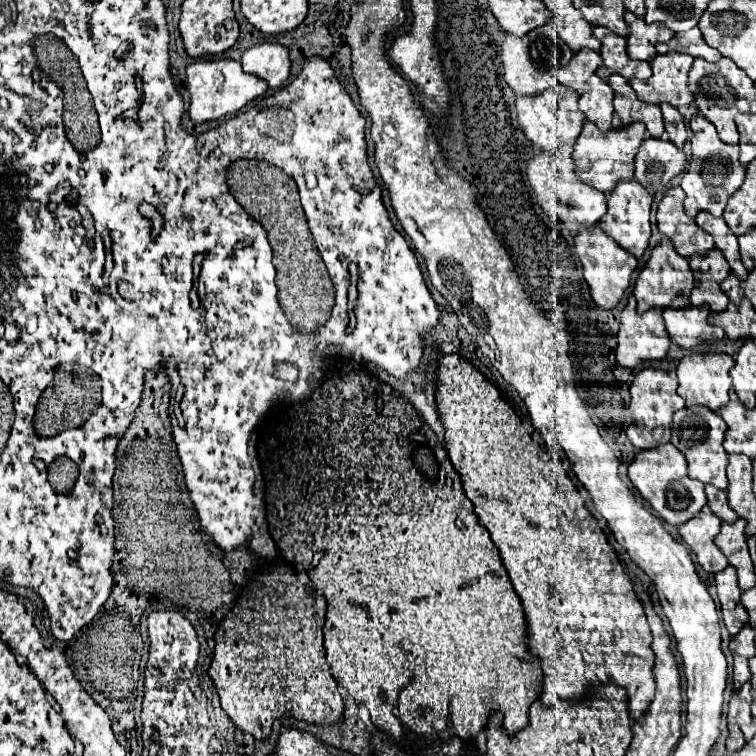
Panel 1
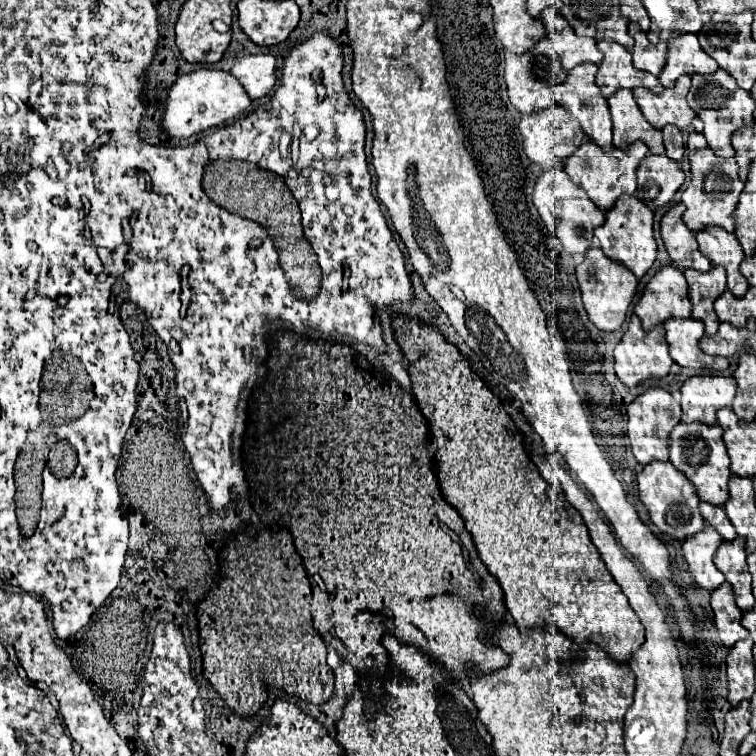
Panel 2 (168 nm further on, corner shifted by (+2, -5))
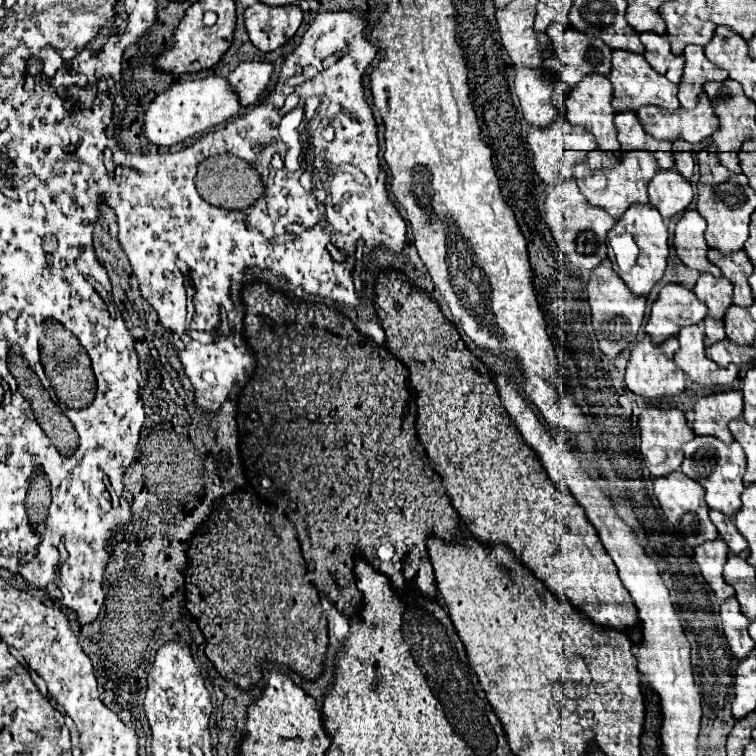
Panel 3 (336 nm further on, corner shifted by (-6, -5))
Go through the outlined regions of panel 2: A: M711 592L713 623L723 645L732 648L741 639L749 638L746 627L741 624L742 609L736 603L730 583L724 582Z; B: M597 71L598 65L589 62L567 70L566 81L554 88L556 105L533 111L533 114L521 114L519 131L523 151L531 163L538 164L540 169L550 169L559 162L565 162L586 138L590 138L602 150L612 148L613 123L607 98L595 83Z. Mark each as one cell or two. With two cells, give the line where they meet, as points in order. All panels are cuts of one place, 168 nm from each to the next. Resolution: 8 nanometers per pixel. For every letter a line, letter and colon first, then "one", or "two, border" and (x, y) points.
A: one
B: two, border (556, 103), (561, 105), (577, 121), (586, 137)

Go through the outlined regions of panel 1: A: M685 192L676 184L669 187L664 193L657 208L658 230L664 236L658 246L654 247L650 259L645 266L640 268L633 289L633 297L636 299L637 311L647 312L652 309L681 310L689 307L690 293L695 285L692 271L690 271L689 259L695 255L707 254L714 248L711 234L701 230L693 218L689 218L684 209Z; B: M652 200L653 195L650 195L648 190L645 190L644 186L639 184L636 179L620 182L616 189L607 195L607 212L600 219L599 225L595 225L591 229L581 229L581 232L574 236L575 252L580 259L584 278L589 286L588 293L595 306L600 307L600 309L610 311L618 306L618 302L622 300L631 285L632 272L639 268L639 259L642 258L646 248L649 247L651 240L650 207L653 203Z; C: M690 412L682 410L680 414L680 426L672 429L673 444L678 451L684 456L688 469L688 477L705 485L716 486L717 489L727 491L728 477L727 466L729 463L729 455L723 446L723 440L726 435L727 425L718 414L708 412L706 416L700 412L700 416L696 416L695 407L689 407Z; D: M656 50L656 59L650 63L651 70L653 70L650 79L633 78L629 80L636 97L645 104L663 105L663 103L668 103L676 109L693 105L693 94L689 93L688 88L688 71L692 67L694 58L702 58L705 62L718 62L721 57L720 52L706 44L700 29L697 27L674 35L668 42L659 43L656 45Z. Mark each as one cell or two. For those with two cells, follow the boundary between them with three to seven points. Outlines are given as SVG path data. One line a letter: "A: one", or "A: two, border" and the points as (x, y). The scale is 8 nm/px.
A: two, border (664, 237), (668, 239), (677, 253), (688, 259)
B: two, border (598, 226), (621, 247), (638, 259)
C: one
D: two, border (657, 55), (681, 52), (688, 53), (693, 58)

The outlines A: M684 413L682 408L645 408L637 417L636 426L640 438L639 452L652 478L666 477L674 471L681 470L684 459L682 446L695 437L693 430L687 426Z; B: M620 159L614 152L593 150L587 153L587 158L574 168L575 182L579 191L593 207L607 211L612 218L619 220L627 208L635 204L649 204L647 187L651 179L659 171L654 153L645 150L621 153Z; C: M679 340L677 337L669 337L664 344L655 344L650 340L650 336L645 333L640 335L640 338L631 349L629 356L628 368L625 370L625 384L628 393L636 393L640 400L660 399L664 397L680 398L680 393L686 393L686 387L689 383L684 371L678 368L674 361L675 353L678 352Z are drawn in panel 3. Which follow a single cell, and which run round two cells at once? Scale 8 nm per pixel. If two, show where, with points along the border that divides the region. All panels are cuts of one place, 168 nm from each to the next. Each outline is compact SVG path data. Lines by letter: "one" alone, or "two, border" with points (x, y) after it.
A: one
B: one
C: one

